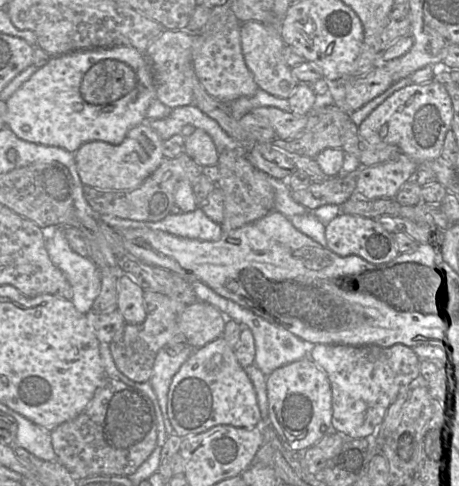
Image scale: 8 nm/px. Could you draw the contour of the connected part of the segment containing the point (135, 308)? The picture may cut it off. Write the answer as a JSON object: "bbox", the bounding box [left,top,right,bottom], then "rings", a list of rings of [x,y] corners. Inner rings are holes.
{"bbox":[117,274,146,324],"rings":[[[123,274],[117,279],[118,311],[127,324],[141,324],[145,321],[146,311],[143,305],[144,289],[133,278]]]}

